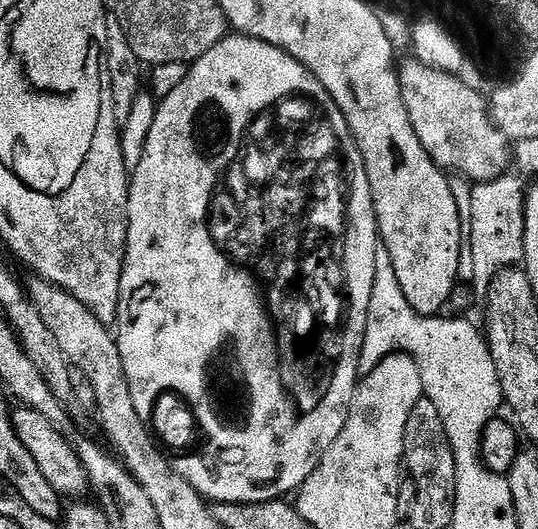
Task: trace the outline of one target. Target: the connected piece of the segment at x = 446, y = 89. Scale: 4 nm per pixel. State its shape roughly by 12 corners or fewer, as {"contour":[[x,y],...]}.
{"contour":[[411,56],[400,70],[418,140],[473,183],[514,148],[489,101]]}

